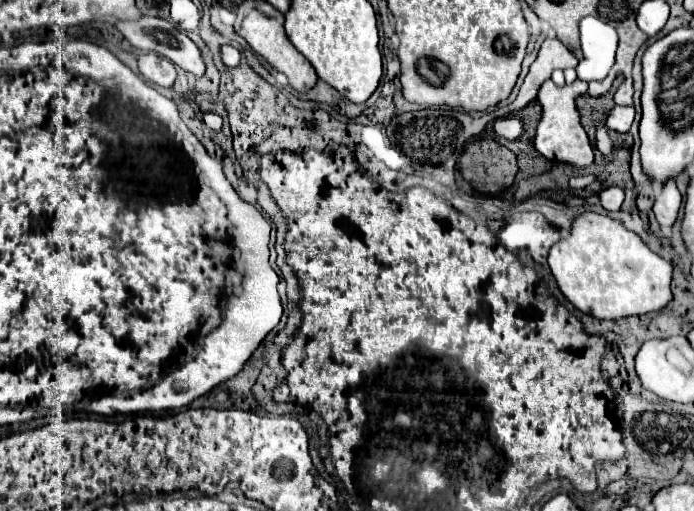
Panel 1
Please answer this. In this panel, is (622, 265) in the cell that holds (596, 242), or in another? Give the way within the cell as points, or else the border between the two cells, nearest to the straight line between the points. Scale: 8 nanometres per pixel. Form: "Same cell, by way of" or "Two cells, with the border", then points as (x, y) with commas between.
Same cell, by way of (607, 255)

